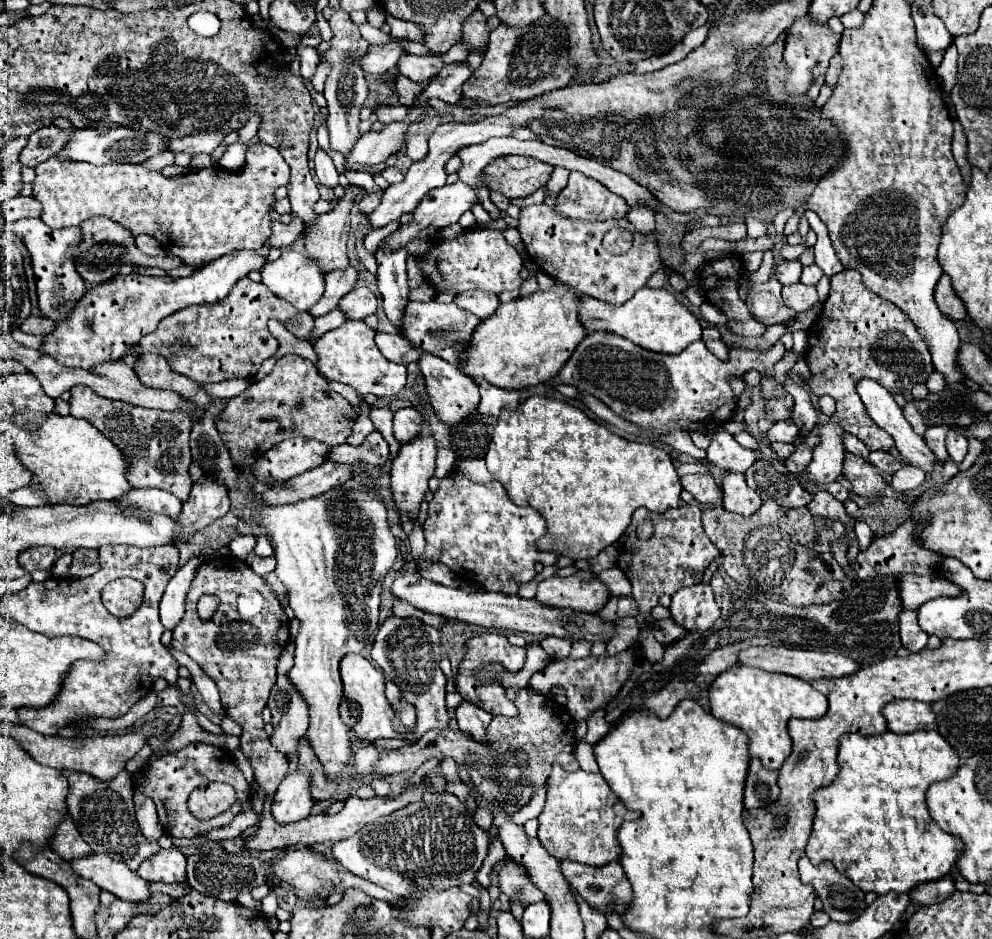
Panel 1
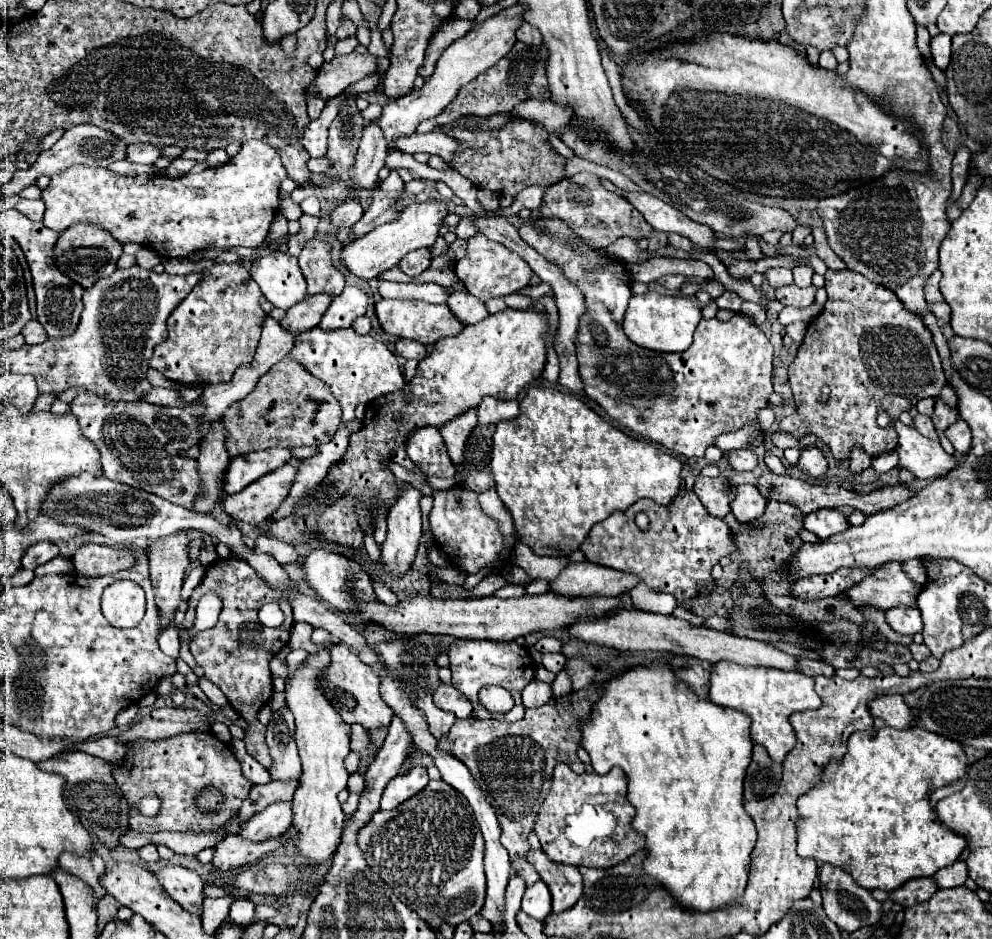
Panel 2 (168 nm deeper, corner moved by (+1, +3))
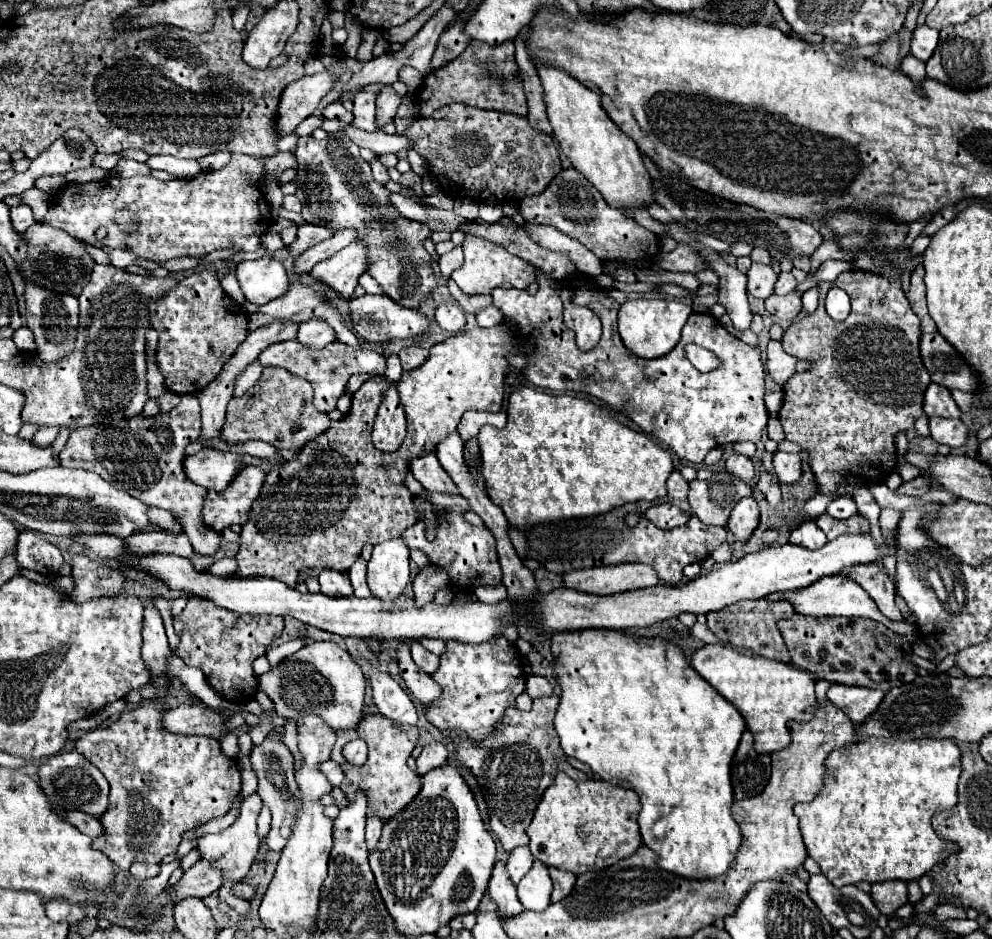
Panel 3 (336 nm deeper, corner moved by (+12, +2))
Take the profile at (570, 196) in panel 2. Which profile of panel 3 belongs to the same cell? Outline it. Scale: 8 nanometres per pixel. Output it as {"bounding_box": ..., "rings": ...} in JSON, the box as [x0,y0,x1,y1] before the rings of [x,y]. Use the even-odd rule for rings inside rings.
{"bounding_box":[520,169,660,263],"rings":[[[576,169],[560,171],[554,181],[542,191],[540,195],[532,195],[520,201],[520,215],[526,223],[536,225],[552,225],[558,231],[578,239],[582,245],[586,245],[602,263],[652,263],[656,253],[660,251],[658,237],[638,225],[634,219],[626,217],[624,211],[612,209],[600,191]]]}

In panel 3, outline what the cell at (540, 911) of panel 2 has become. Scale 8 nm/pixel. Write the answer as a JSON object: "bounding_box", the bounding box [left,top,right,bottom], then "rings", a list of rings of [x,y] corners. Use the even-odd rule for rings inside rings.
{"bounding_box":[518,860,552,911],"rings":[[[534,860],[532,869],[518,883],[518,899],[524,905],[524,909],[544,911],[550,905],[550,893],[552,879],[548,875],[548,867]]]}

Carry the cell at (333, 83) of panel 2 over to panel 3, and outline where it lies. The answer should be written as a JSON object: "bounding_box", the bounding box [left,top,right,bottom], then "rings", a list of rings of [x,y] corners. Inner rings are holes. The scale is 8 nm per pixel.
{"bounding_box":[278,71,338,135],"rings":[[[328,71],[306,75],[294,83],[290,83],[282,91],[282,99],[278,105],[278,135],[288,135],[294,131],[306,117],[310,117],[322,97],[334,87],[338,79],[334,79]]]}

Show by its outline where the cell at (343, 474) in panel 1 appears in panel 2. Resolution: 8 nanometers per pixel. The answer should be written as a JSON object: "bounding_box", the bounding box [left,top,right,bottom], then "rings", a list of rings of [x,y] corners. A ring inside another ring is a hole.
{"bounding_box":[221,464,299,524],"rings":[[[285,464],[281,466],[281,470],[275,470],[273,474],[259,478],[257,482],[249,484],[245,490],[225,496],[221,506],[233,520],[241,520],[249,524],[263,522],[285,500],[297,478],[297,472],[299,470],[295,466]]]}

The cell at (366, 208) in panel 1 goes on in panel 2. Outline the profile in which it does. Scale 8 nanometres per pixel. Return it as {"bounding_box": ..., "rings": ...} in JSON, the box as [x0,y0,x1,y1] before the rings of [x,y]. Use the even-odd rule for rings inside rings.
{"bounding_box":[331,200,363,228],"rings":[[[347,200],[343,204],[339,204],[333,212],[331,212],[331,222],[339,228],[351,228],[359,218],[363,216],[363,206],[357,200]]]}

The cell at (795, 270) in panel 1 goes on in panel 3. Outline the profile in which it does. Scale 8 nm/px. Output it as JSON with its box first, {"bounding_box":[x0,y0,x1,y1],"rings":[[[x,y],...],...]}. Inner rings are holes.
{"bounding_box":[746,263,778,299],"rings":[[[752,263],[746,277],[748,277],[748,293],[760,299],[766,299],[774,291],[774,283],[778,279],[772,267],[762,265],[762,263]]]}

